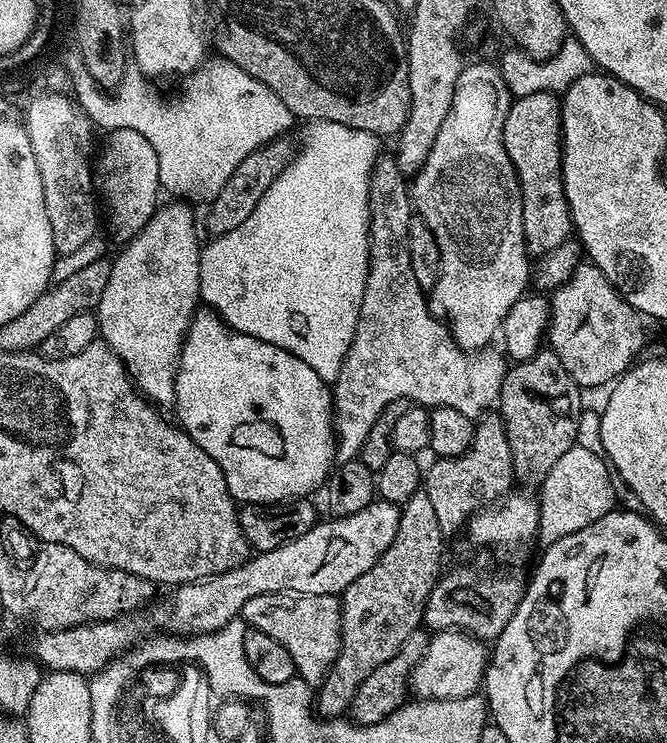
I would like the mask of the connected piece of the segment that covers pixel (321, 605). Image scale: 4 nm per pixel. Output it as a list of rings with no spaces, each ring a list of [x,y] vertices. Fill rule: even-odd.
[[[267,592],[250,598],[250,602],[242,606],[240,616],[245,625],[270,634],[274,642],[284,646],[290,658],[294,658],[297,677],[310,686],[321,684],[340,652],[340,596]]]

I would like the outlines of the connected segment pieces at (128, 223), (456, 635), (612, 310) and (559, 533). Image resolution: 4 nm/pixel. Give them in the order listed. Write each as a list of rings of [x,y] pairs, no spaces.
[[[114,128],[107,133],[108,141],[104,144],[104,153],[99,153],[94,164],[94,183],[99,199],[108,208],[112,208],[112,228],[116,232],[128,232],[135,234],[144,229],[146,213],[151,214],[156,211],[158,201],[162,196],[160,179],[158,178],[158,154],[154,154],[154,146],[138,134],[138,130],[129,128]]]
[[[453,630],[435,633],[429,639],[418,666],[414,666],[411,691],[422,700],[453,700],[475,696],[484,683],[484,670],[488,666],[489,655],[485,641],[469,636],[467,632]]]
[[[581,262],[577,264],[567,282],[551,293],[550,323],[546,340],[552,351],[558,354],[562,366],[566,366],[566,374],[570,374],[570,378],[574,378],[574,382],[581,389],[588,390],[598,387],[599,384],[611,385],[632,367],[644,348],[644,324],[645,317],[636,312],[630,302],[620,297],[606,274],[602,274],[602,270],[598,270],[591,262]]]
[[[576,445],[562,454],[538,488],[539,543],[553,544],[613,511],[618,502],[613,482],[611,467],[595,449]]]

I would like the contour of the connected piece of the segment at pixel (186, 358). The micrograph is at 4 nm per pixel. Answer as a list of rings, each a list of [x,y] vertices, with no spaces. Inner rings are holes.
[[[211,310],[197,311],[188,327],[188,333],[180,351],[180,362],[176,366],[174,411],[176,411],[175,419],[178,421],[179,427],[183,428],[190,438],[194,438],[194,442],[198,442],[198,446],[202,446],[202,450],[206,450],[206,454],[210,454],[210,458],[214,458],[214,462],[218,462],[218,466],[226,478],[228,492],[232,495],[233,500],[241,505],[279,504],[281,500],[311,497],[313,495],[311,492],[319,484],[321,487],[327,481],[334,467],[336,434],[332,414],[332,393],[329,385],[322,378],[318,378],[318,374],[314,374],[314,370],[310,370],[310,366],[306,366],[306,362],[302,362],[302,358],[298,358],[270,342],[262,342],[244,332],[235,332],[225,324],[222,317],[217,316]]]

